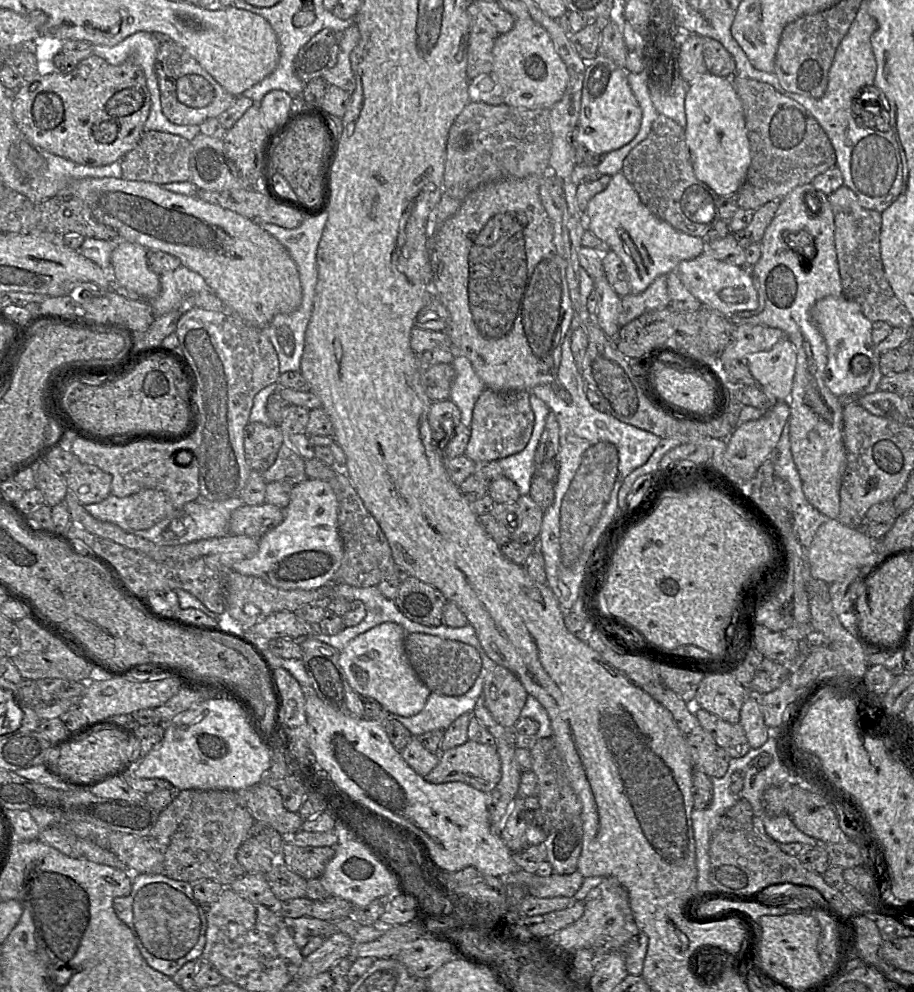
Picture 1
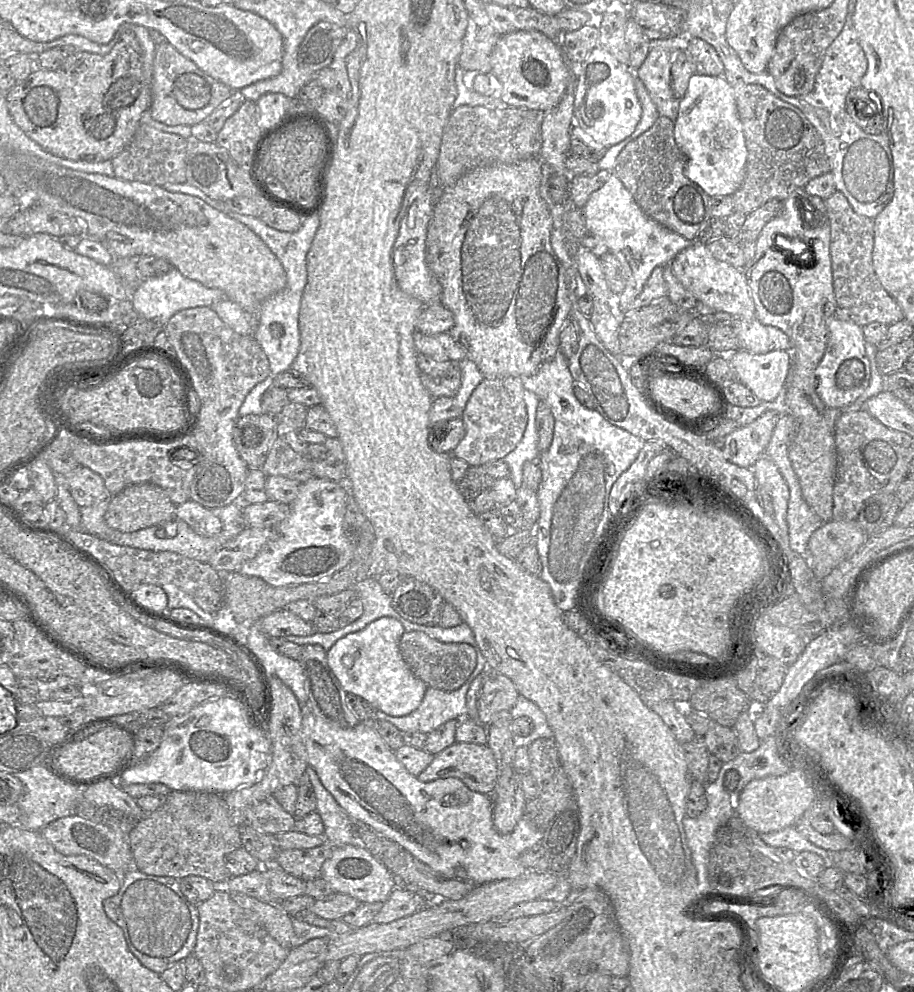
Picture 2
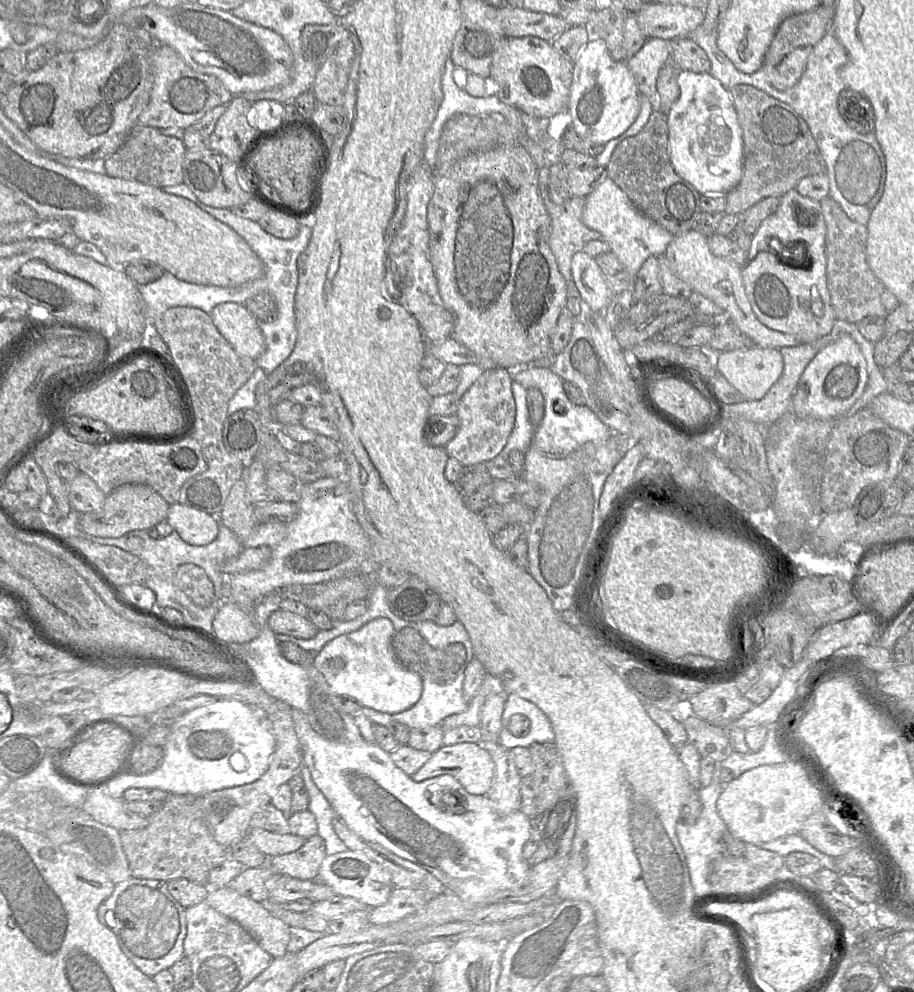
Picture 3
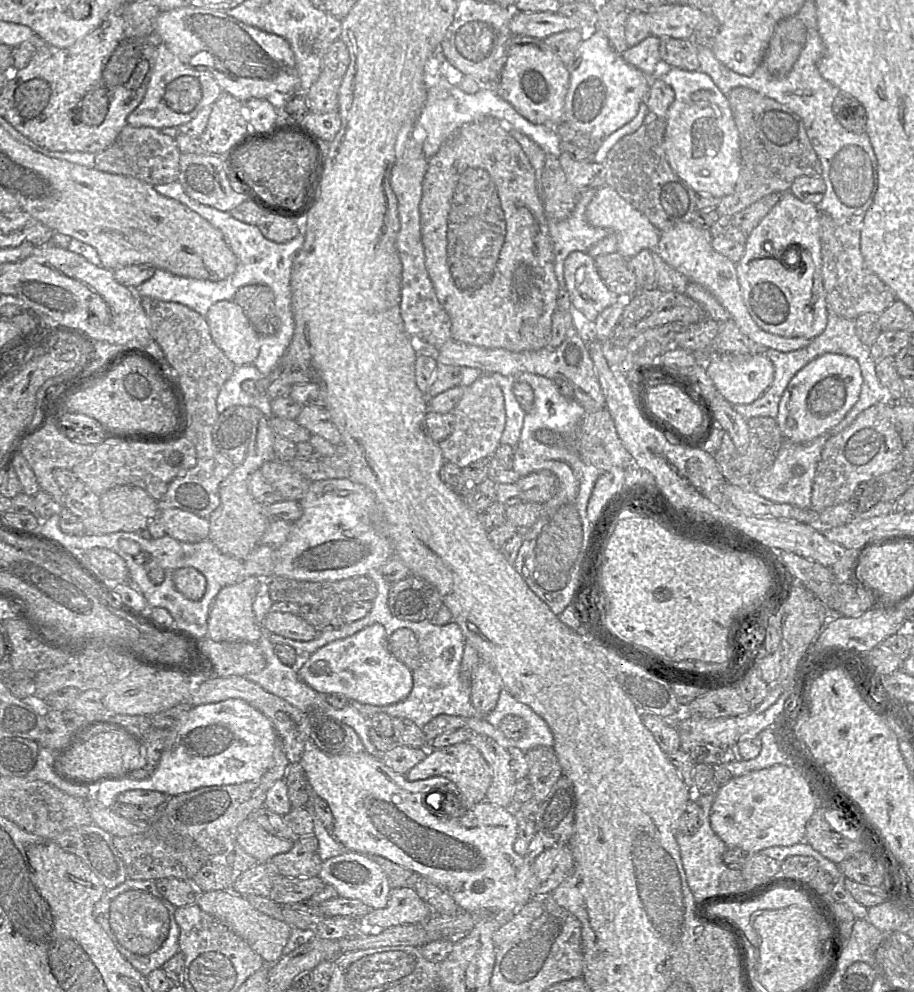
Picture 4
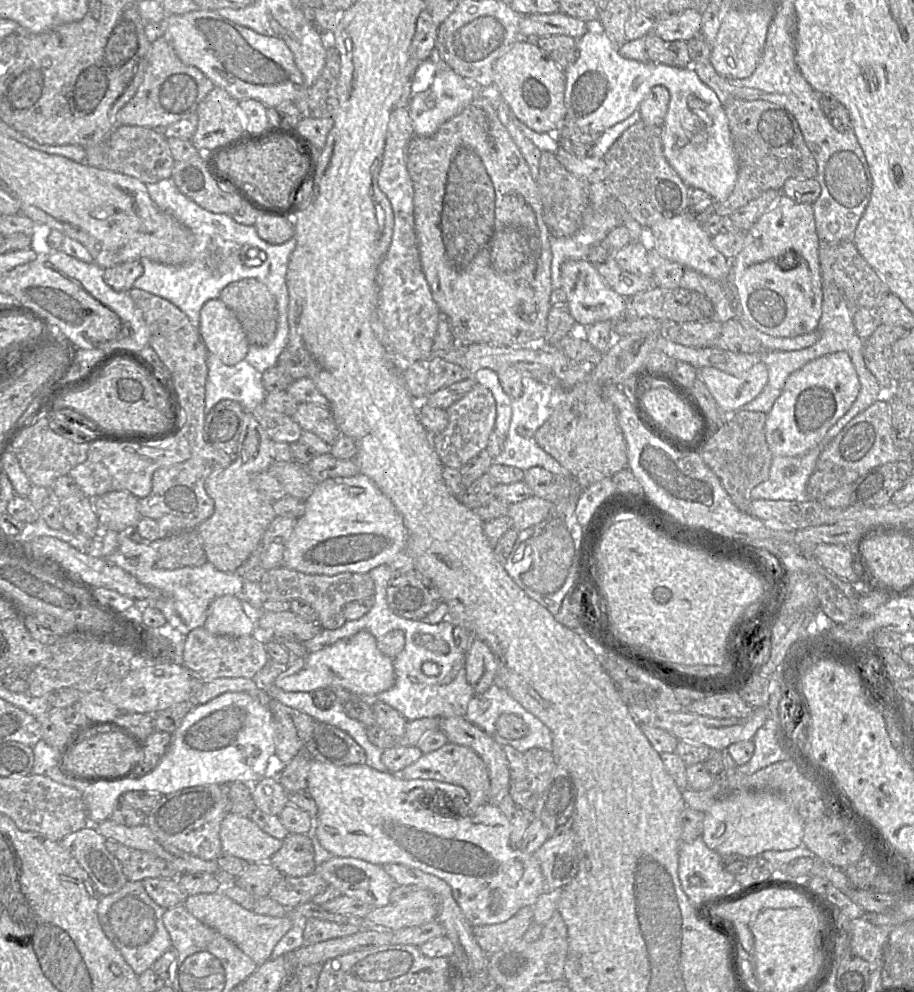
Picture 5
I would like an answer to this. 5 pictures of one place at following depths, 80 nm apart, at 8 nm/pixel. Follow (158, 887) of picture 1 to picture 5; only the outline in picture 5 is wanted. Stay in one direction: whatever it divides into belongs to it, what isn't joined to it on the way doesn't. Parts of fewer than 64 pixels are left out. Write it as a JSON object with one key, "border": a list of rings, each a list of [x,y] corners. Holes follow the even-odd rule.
{"border":[[[128,881],[119,891],[100,899],[97,915],[102,930],[137,975],[150,969],[160,956],[172,948],[163,924],[165,910],[151,899],[142,881]]]}

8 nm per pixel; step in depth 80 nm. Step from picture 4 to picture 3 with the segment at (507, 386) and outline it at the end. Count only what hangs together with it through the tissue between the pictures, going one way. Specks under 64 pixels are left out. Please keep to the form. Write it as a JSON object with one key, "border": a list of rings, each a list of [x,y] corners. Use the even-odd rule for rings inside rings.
{"border":[[[517,382],[512,383],[512,394],[516,405],[516,416],[514,428],[500,456],[507,460],[513,450],[525,452],[533,437],[533,426],[531,424],[527,408],[527,389]]]}

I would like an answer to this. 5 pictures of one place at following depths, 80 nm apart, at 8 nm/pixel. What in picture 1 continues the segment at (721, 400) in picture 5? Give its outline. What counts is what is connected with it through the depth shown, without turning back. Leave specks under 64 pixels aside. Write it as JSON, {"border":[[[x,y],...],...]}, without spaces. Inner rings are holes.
{"border":[[[786,337],[771,349],[748,354],[744,363],[762,391],[774,400],[790,397],[796,365],[793,343]]]}

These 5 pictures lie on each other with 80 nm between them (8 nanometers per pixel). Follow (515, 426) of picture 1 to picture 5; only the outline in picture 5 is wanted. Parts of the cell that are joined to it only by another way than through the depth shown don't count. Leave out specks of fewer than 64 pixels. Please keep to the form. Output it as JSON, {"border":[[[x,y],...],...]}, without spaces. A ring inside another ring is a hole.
{"border":[[[476,383],[464,397],[446,411],[448,425],[439,434],[432,435],[432,442],[444,466],[460,469],[480,451],[486,449],[489,436],[495,429],[496,402],[490,390]]]}

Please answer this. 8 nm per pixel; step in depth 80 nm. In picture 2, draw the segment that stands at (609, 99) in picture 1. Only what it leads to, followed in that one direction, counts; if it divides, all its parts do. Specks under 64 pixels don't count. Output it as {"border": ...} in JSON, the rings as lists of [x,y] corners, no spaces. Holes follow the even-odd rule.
{"border":[[[598,45],[581,64],[571,64],[575,78],[574,121],[595,143],[611,147],[629,137],[642,115],[642,108],[635,88],[635,71],[621,64],[605,48]]]}

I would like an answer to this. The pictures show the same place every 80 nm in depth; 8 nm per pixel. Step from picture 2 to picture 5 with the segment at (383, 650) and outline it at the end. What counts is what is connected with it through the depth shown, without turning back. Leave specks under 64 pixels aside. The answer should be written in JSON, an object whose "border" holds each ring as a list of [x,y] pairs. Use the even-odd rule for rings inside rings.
{"border":[[[360,631],[303,658],[293,658],[288,668],[275,679],[275,685],[286,692],[311,693],[338,687],[359,697],[373,697],[390,689],[394,683],[393,659],[378,649],[375,637],[368,631]]]}

